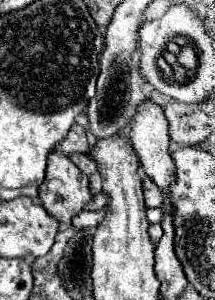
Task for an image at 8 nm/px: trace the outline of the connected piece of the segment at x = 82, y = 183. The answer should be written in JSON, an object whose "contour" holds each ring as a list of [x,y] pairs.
{"contour":[[[58,150],[48,154],[46,178],[40,186],[40,202],[60,224],[70,224],[70,218],[78,214],[86,202],[92,200],[88,178],[78,166]]]}

